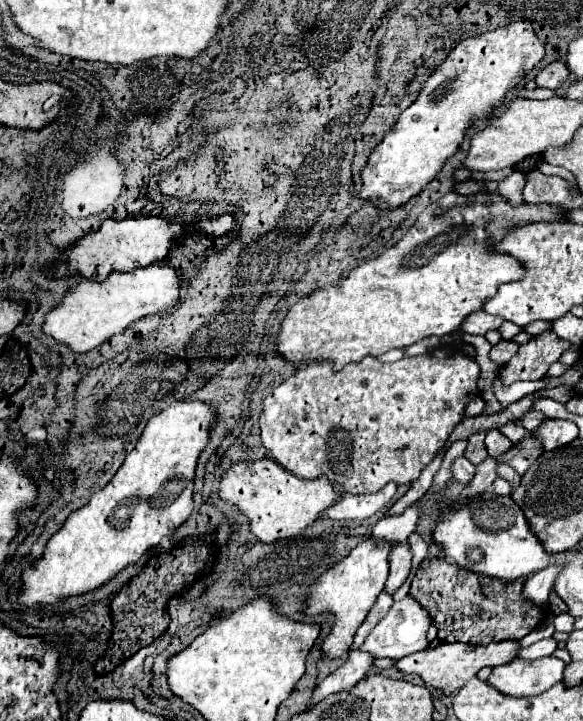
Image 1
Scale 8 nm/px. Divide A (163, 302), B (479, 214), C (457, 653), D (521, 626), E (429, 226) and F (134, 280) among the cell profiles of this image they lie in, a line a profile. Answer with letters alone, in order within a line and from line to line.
A F
B E
C
D

